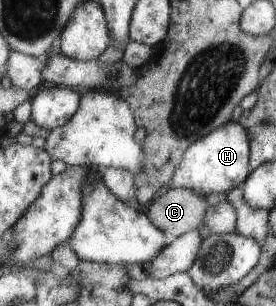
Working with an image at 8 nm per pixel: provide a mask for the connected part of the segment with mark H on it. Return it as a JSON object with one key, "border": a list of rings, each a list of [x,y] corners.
{"border":[[[230,120],[194,142],[185,151],[181,166],[172,178],[171,187],[186,188],[204,196],[210,193],[228,193],[245,185],[253,170],[250,160],[249,132],[239,121]]]}

